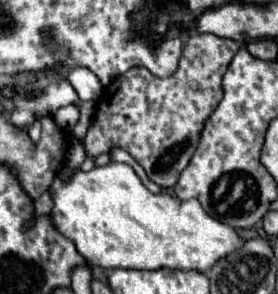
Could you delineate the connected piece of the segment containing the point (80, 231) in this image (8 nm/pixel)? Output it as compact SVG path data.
M109 162L105 166L95 166L89 172L75 170L71 178L55 176L49 194L53 198L51 222L57 232L69 238L73 244L77 242L77 252L91 266L99 268L137 268L137 270L157 270L157 268L181 268L181 270L199 270L205 272L211 268L223 254L231 254L231 250L239 248L243 242L233 228L213 220L199 202L187 200L179 202L179 198L171 194L153 194L149 192L141 178L129 164Z

